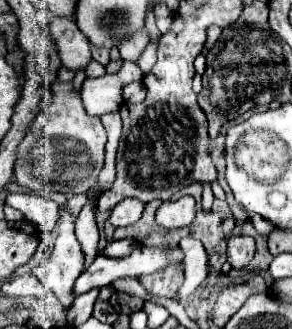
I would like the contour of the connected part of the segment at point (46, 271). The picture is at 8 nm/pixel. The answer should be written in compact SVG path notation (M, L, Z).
M61 210L57 226L59 226L59 238L55 250L43 266L37 266L33 270L33 276L61 300L65 310L69 310L73 304L71 290L75 278L83 268L83 254L75 238L71 216L65 210Z

